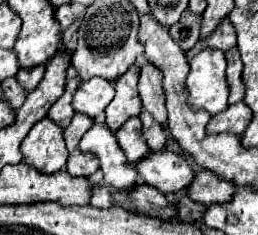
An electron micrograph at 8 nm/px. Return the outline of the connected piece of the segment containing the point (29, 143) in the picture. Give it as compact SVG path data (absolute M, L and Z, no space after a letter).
M39 120L21 144L25 164L37 168L43 174L53 174L65 168L67 148L63 140L63 128L53 120Z

